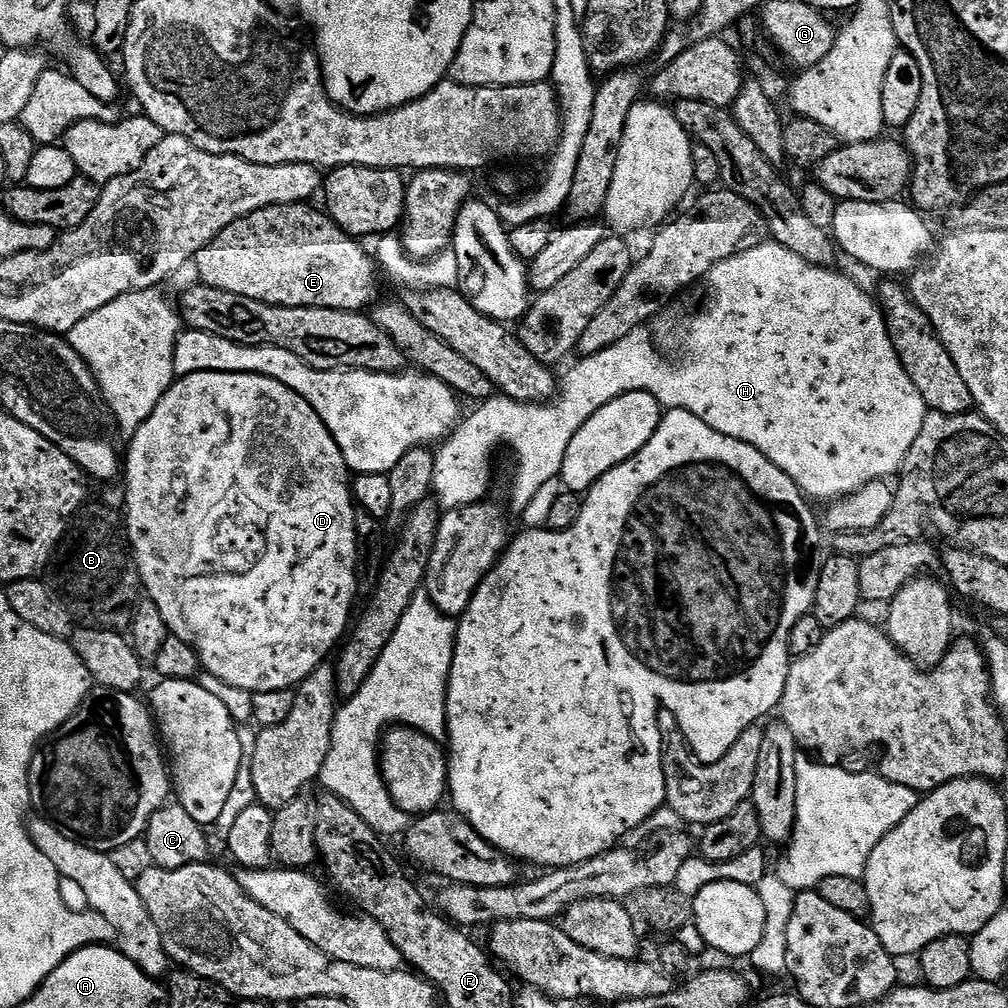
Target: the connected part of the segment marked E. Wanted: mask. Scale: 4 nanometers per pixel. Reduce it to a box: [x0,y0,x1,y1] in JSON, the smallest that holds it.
[195,202,382,312]

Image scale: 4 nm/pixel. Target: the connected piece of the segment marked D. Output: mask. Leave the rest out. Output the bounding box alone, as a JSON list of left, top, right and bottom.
[122,372,358,694]

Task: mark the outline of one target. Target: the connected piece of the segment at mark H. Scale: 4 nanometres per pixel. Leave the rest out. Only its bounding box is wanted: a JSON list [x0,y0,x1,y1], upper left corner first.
[432,242,930,533]

